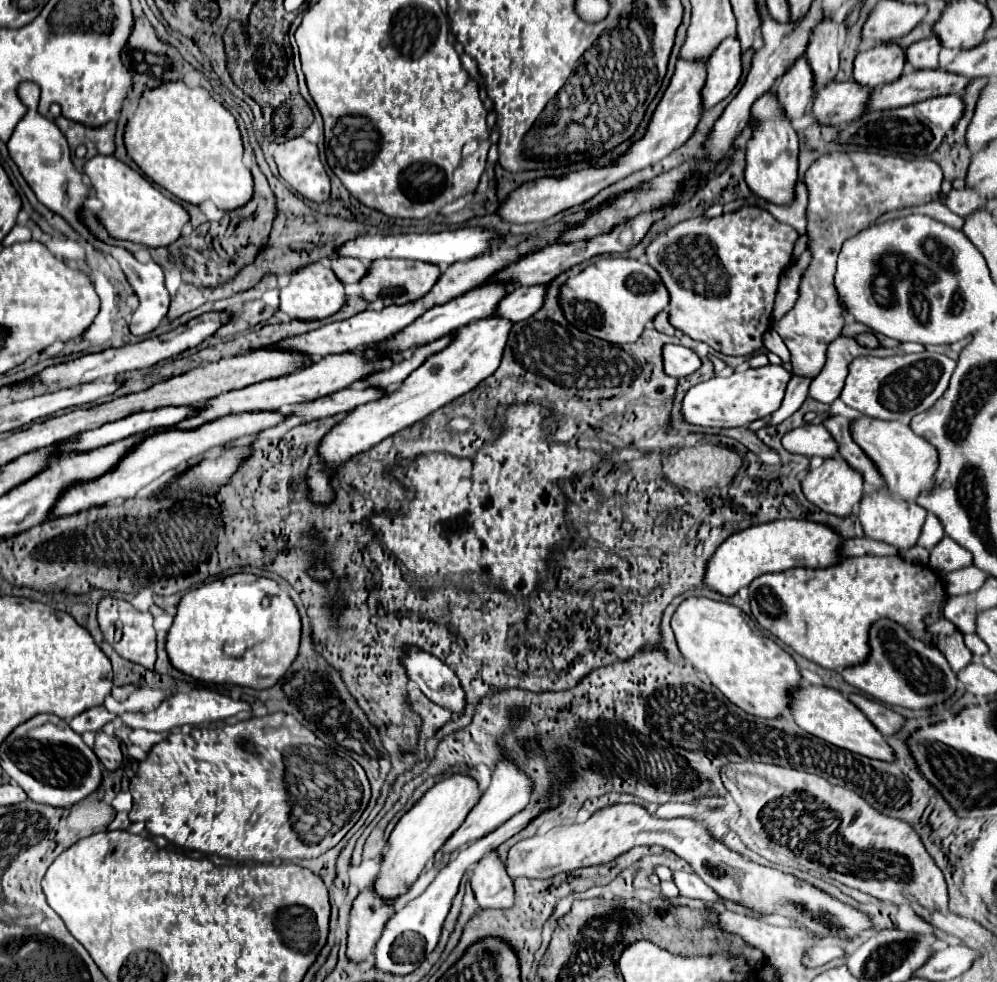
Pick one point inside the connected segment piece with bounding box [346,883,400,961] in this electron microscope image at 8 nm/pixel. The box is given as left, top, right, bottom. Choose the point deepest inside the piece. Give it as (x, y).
(367, 919)

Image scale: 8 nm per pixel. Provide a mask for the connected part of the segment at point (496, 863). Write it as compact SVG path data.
M494 851L476 865L470 885L482 909L510 909L514 905L512 879Z

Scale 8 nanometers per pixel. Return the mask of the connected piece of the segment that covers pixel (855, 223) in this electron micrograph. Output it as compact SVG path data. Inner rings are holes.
M868 149L835 152L820 157L806 171L806 249L812 253L812 261L802 273L794 307L778 323L774 323L776 333L784 339L792 353L794 375L806 377L816 377L822 371L826 363L826 349L844 327L844 311L834 289L836 259L842 243L874 225L874 221L888 211L938 201L944 181L942 169L928 159L906 161L902 155L880 155Z

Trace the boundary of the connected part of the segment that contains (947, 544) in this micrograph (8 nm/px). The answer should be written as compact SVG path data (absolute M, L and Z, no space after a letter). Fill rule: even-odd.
M944 537L930 553L930 569L944 577L950 571L962 569L972 565L972 555L968 553L968 549L964 549L962 545L956 545L950 537Z

